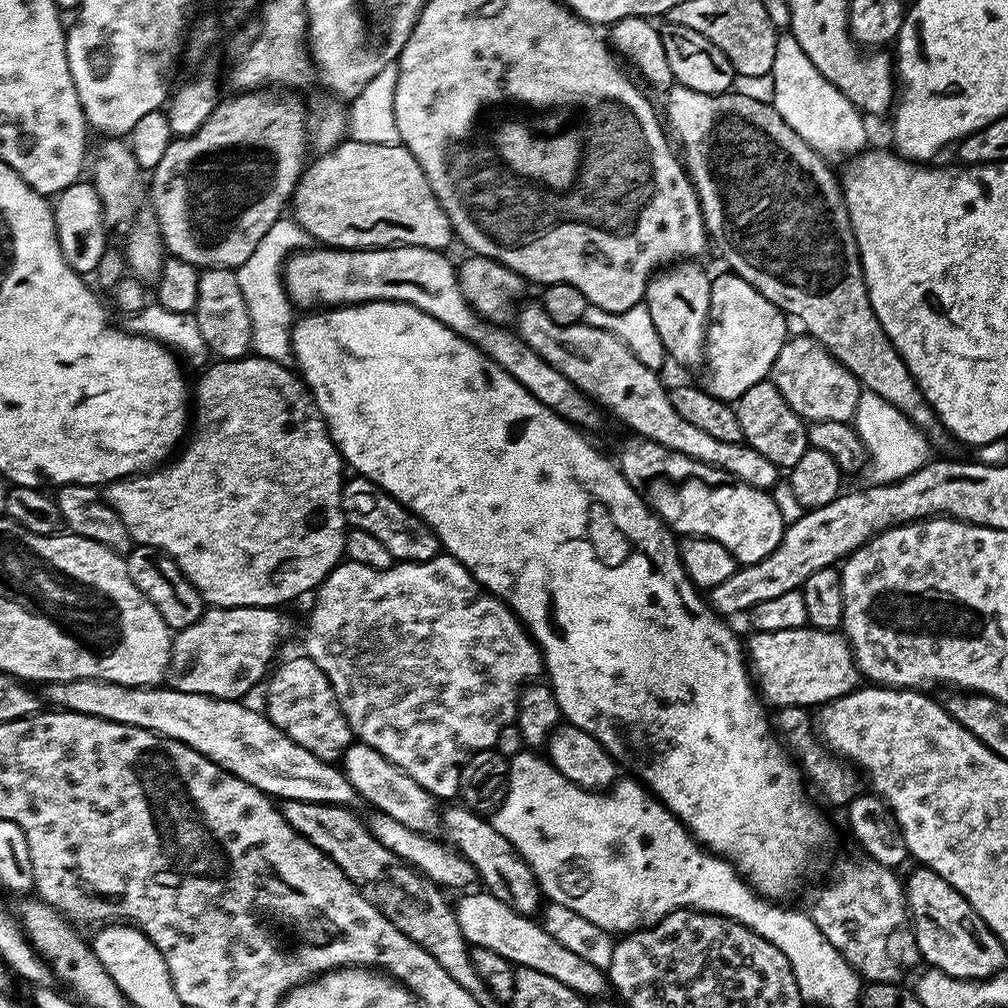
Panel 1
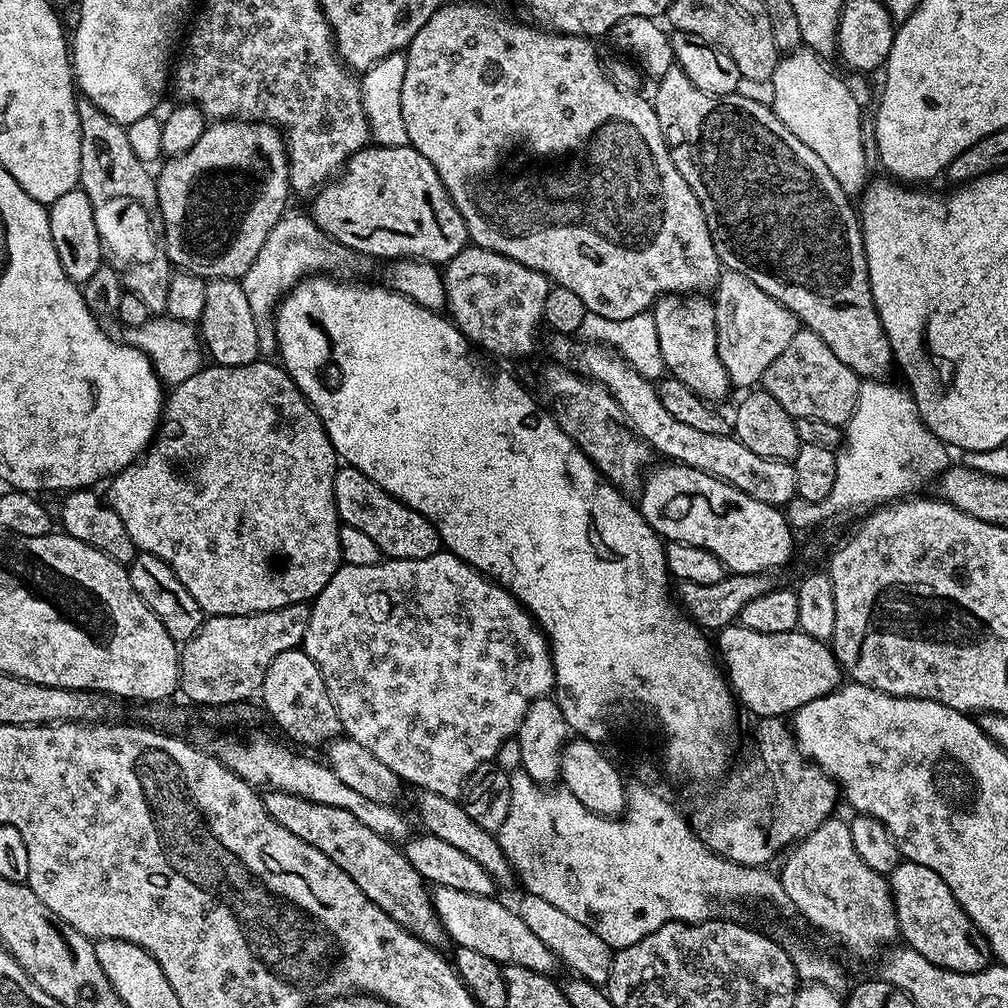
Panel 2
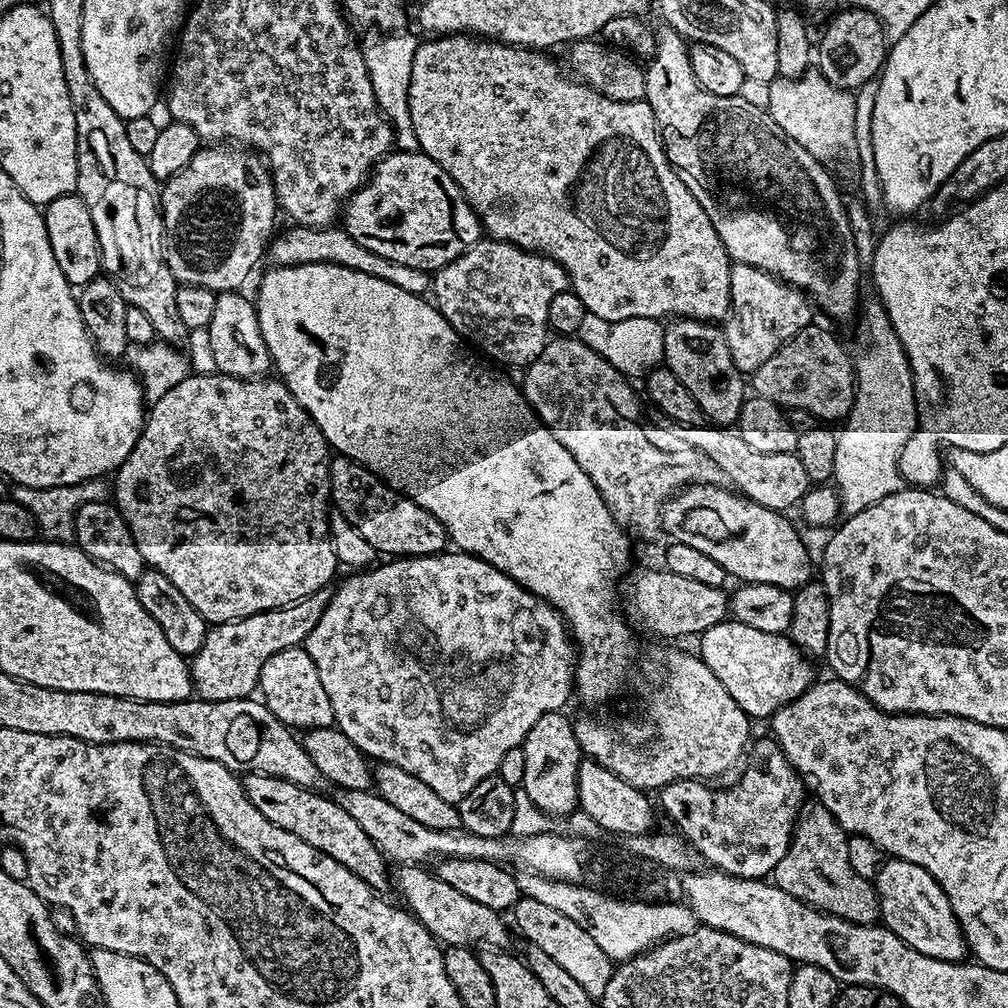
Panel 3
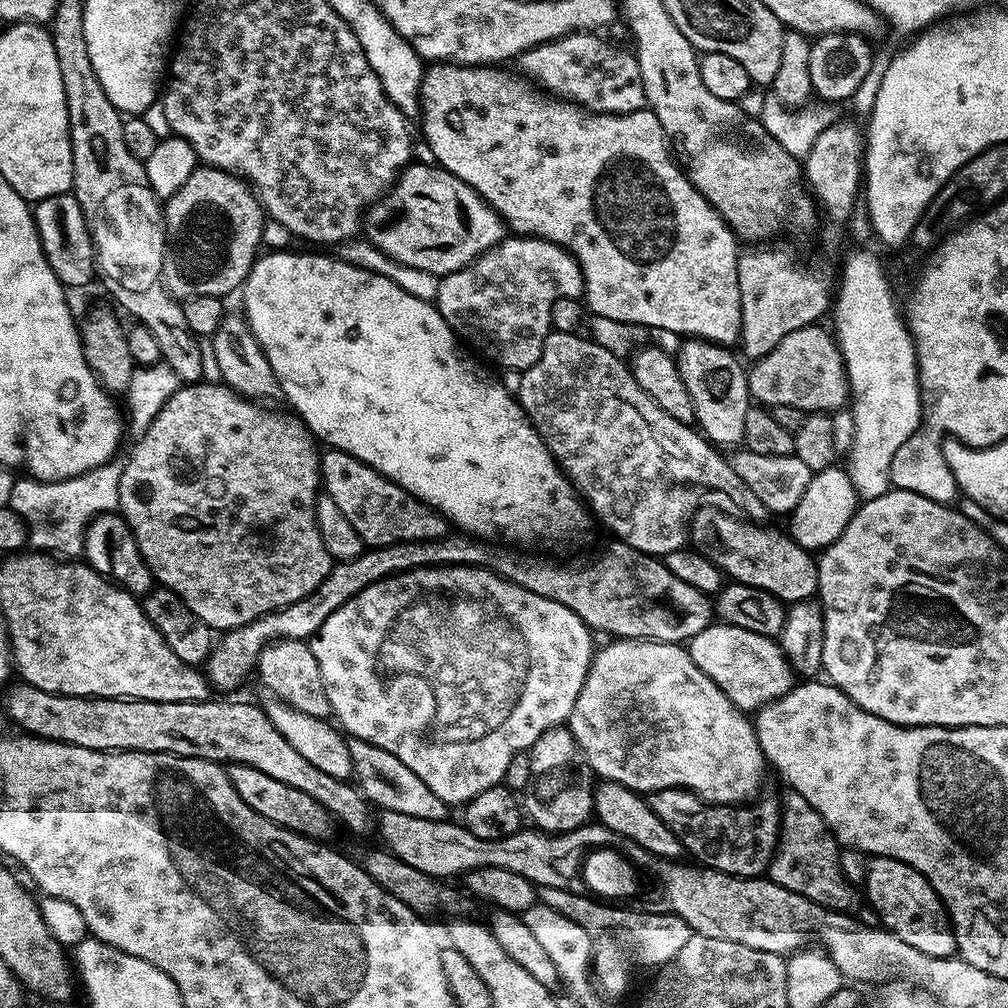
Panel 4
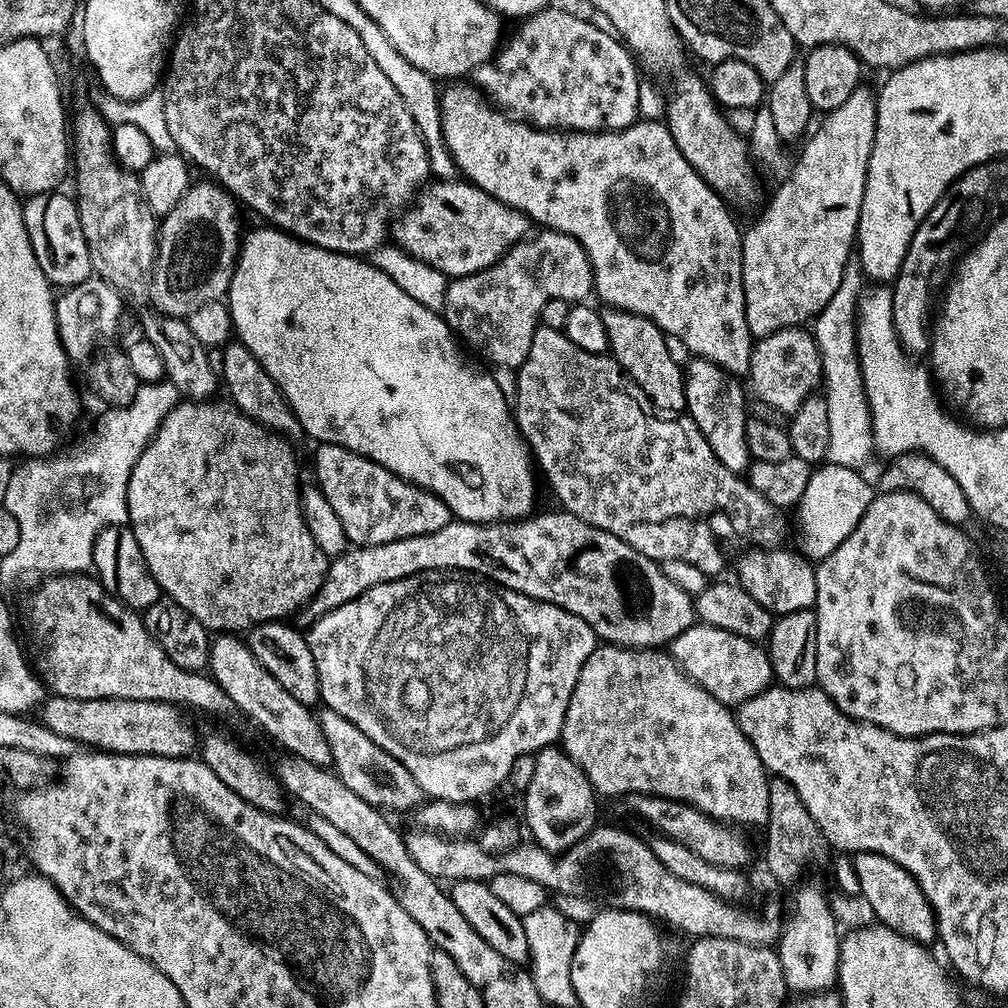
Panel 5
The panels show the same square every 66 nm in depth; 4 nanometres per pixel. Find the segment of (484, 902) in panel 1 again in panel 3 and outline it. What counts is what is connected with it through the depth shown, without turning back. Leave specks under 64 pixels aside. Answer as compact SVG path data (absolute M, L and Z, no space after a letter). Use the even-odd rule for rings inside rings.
M402 864L395 869L394 888L395 884L400 891L399 899L437 941L448 946L484 944L480 946L487 946L492 950L504 950L509 947L508 928L504 925L505 917L490 910L490 906L482 906L482 902L465 898L460 891L451 888L450 882L442 882L442 878L436 875L435 871L418 864Z

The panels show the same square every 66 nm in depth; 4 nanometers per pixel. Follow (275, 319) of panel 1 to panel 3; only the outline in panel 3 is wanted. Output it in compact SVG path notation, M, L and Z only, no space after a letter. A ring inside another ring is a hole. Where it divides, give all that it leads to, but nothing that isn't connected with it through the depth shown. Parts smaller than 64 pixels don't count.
M301 224L288 226L284 233L277 235L270 244L270 260L273 265L281 268L292 268L295 264L311 264L313 262L331 262L338 266L346 266L350 270L358 270L362 274L370 274L374 278L382 278L386 282L394 282L394 286L402 286L402 290L410 290L424 294L430 288L429 273L402 266L398 262L390 262L370 250L366 246L358 246L354 238L345 232L343 227L329 226L326 228L307 228Z

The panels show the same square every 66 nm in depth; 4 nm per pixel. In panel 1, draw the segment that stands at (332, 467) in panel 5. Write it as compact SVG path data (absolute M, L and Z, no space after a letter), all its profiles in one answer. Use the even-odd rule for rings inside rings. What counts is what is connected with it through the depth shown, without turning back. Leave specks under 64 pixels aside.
M353 475L345 479L342 510L345 521L351 527L366 530L366 534L378 538L378 542L382 542L382 546L390 550L393 561L425 564L427 560L434 560L441 555L440 540L434 530L430 530L430 526L422 522L422 518L418 518L409 508L399 504L389 492L383 492L365 476Z

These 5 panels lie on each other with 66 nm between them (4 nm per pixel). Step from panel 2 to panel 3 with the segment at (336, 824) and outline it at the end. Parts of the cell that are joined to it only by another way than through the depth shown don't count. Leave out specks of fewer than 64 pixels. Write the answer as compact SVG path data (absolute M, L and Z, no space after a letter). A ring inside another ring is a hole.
M250 772L243 777L244 793L246 798L259 810L274 826L282 826L282 830L302 838L306 846L314 846L322 854L334 858L346 870L358 874L366 883L377 890L384 890L390 884L390 867L380 847L342 810L331 795L323 796L323 791L303 788L289 780L279 780L276 776L267 776L261 772Z

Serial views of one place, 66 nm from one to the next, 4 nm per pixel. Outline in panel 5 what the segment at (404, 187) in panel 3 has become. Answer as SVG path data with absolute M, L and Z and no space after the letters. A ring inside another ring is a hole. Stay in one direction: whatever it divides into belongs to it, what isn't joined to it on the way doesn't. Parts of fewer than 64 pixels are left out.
M463 179L436 180L420 189L415 200L392 222L391 239L418 262L455 278L486 270L529 235L530 221Z

